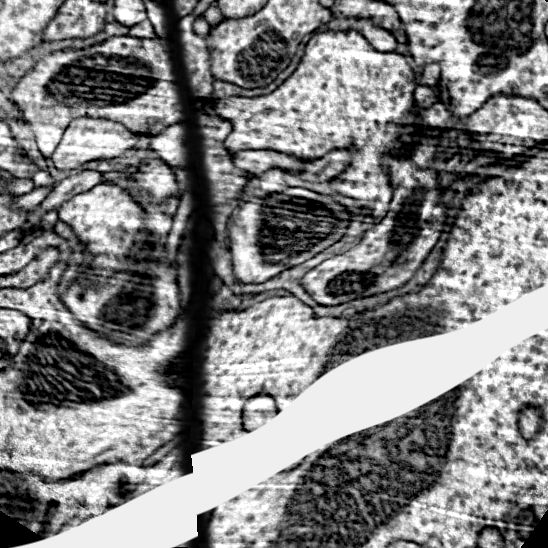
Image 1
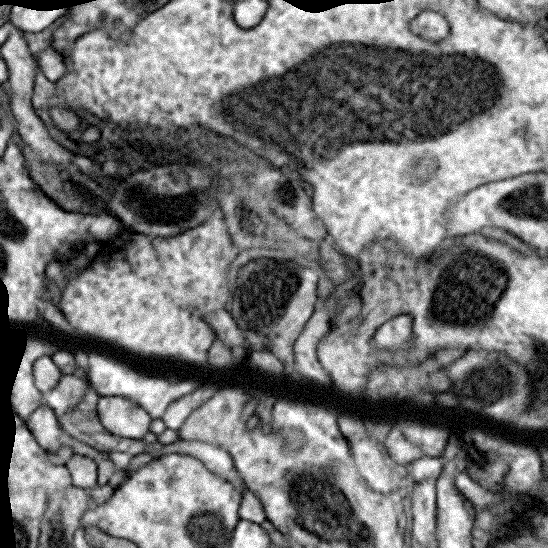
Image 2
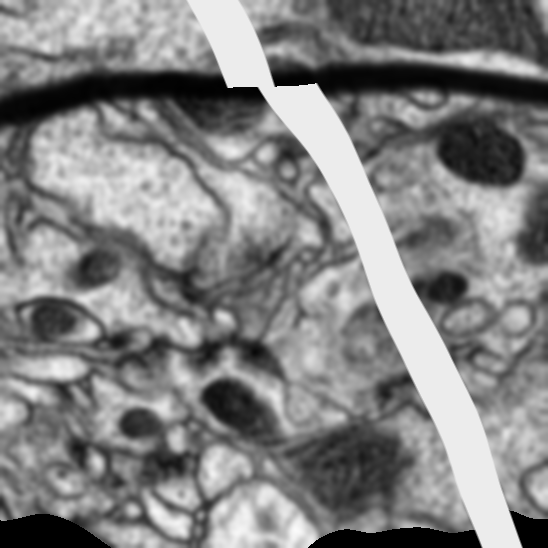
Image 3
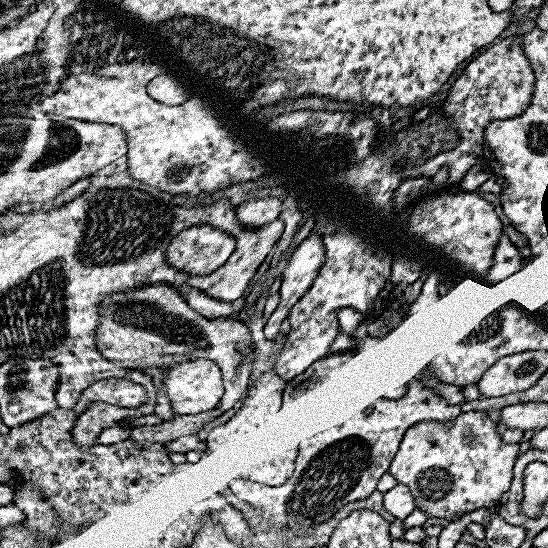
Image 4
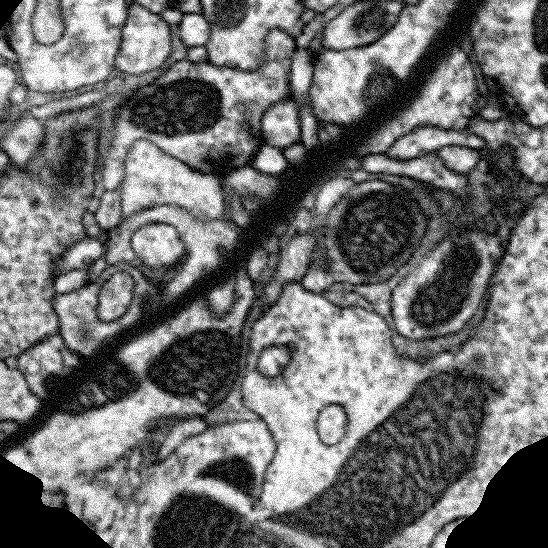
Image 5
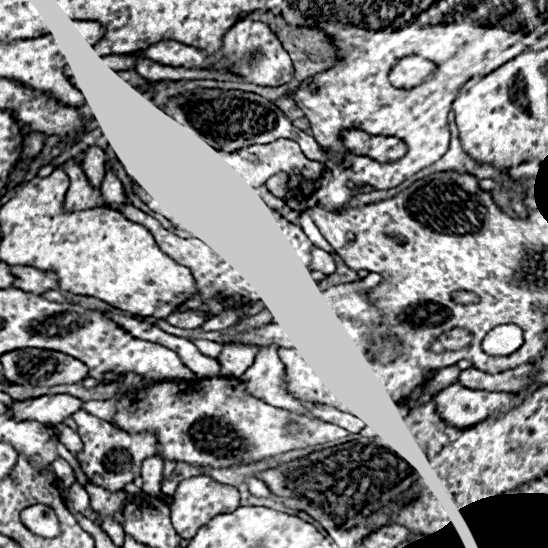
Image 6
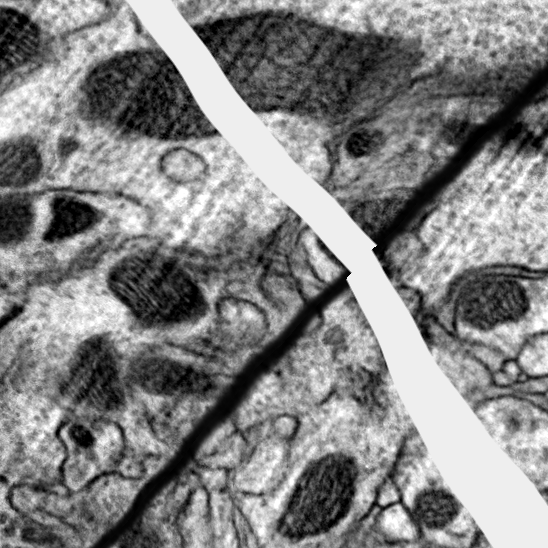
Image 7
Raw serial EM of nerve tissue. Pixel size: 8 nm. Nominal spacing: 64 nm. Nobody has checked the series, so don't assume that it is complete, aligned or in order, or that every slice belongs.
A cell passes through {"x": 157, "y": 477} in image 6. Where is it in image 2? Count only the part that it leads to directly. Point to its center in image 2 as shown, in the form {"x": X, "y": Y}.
{"x": 250, "y": 543}

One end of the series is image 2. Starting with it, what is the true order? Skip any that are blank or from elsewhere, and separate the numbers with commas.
2, 7, 1, 4, 5, 3, 6

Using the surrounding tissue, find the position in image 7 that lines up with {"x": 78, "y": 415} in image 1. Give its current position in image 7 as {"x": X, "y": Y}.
{"x": 58, "y": 349}

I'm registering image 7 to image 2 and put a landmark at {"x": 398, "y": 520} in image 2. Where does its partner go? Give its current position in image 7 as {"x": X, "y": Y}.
{"x": 247, "y": 522}

